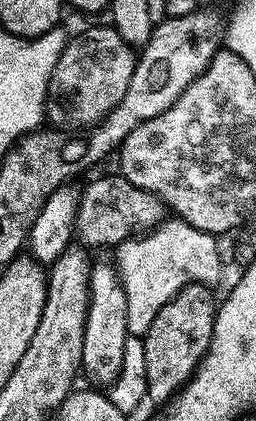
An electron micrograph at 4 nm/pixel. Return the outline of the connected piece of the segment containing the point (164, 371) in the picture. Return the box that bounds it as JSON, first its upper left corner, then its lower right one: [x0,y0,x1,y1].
[143,284,218,405]

